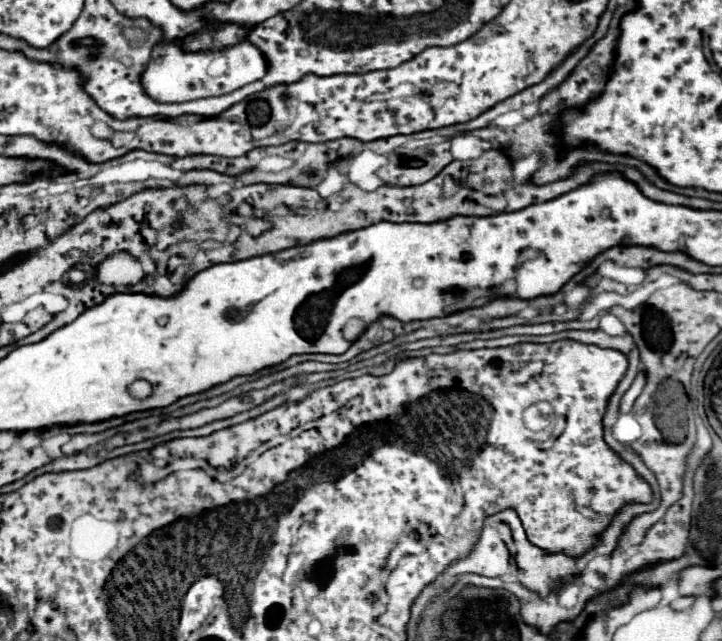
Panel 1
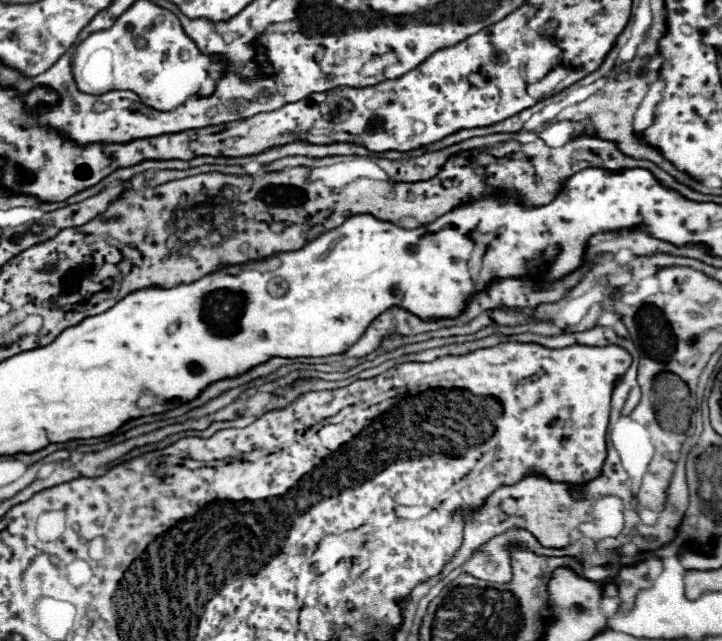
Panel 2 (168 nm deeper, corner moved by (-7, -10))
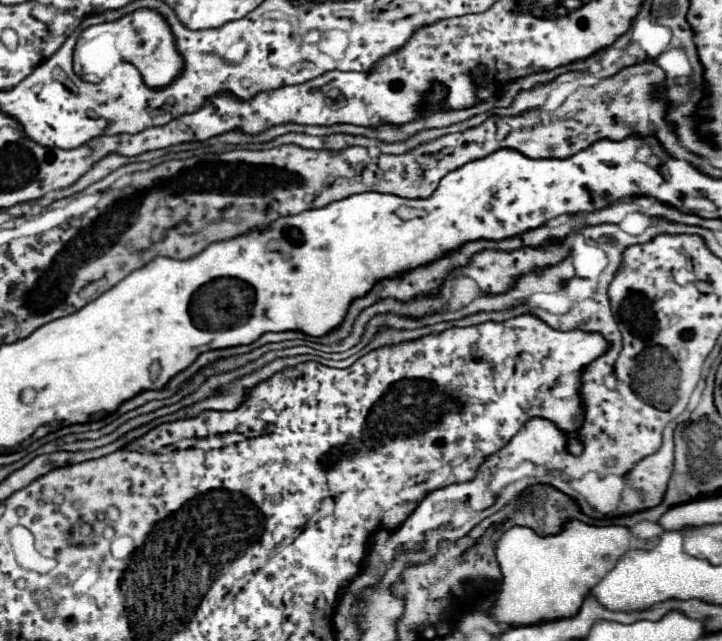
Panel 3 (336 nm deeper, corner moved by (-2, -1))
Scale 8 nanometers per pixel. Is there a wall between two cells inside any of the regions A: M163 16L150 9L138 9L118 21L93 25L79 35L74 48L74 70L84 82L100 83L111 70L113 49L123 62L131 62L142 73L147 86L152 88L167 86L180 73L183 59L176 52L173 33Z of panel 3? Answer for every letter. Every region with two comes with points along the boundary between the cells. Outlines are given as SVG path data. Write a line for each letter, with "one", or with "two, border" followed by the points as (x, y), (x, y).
A: one

